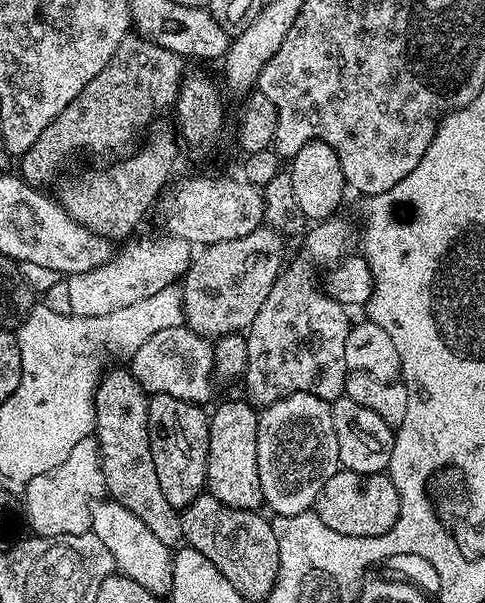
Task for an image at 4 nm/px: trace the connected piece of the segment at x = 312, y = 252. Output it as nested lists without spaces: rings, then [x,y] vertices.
[[[336,214],[327,220],[312,223],[306,236],[307,245],[300,250],[299,257],[292,264],[290,261],[280,272],[277,282],[273,282],[273,290],[269,290],[269,298],[265,298],[265,306],[261,306],[257,318],[253,318],[250,328],[245,332],[249,346],[249,362],[245,377],[248,392],[246,395],[259,406],[272,404],[298,392],[313,394],[328,402],[338,400],[345,393],[345,382],[349,375],[347,363],[343,361],[345,338],[349,338],[352,321],[347,320],[348,309],[332,300],[326,291],[321,290],[319,268],[326,269],[338,264],[352,251],[351,243],[354,240],[356,243],[357,228],[354,228],[343,214]]]

